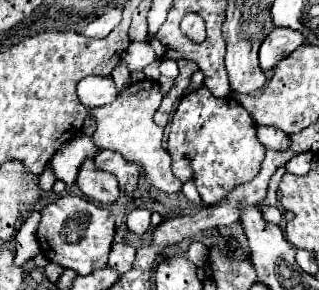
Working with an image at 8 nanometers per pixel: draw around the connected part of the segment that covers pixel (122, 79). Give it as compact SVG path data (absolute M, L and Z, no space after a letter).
M120 60L118 66L114 68L114 72L112 72L112 80L114 80L114 84L116 84L118 94L130 84L130 70L126 68L126 62L124 62L124 60Z

